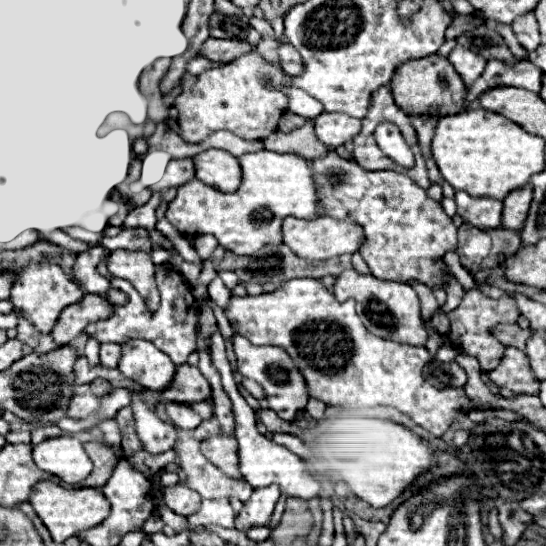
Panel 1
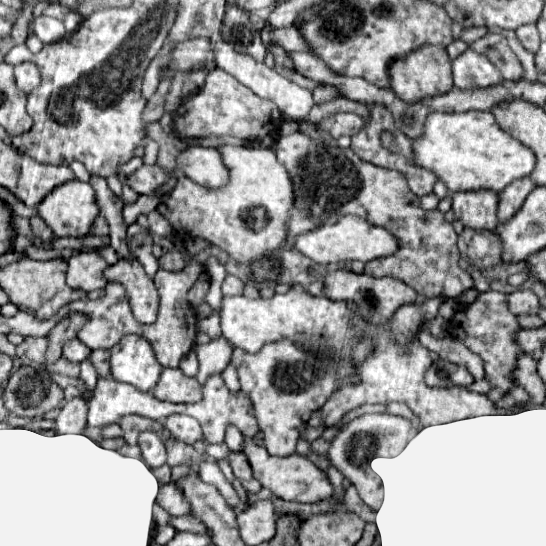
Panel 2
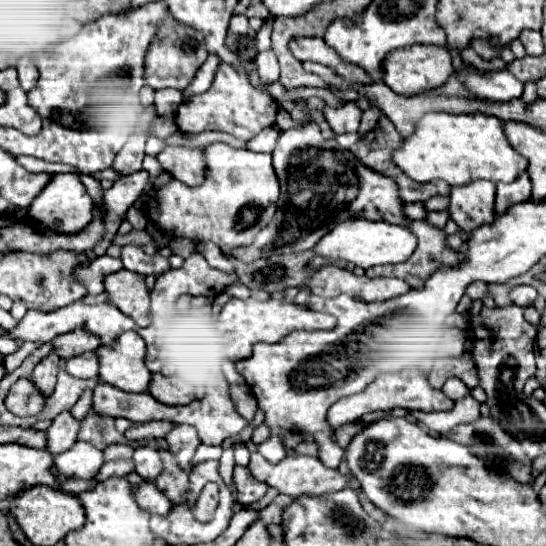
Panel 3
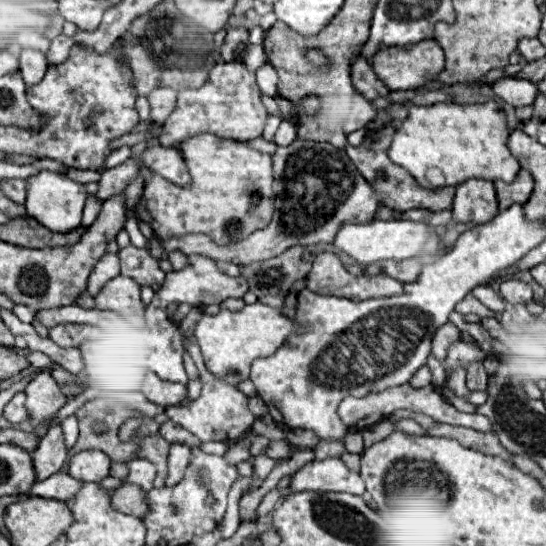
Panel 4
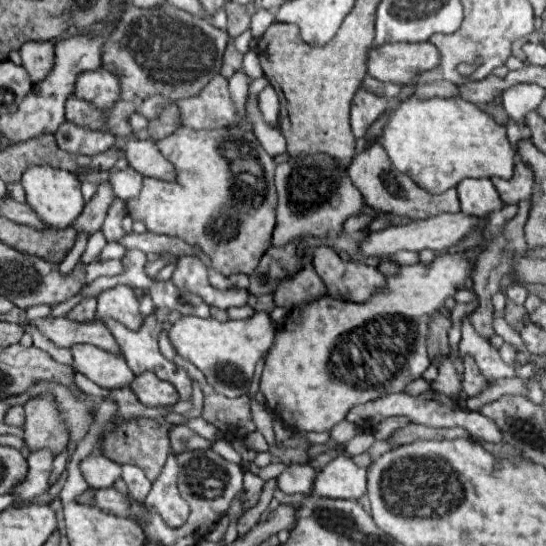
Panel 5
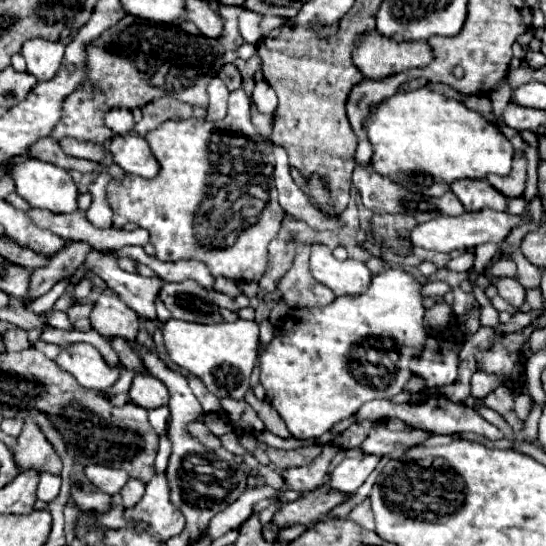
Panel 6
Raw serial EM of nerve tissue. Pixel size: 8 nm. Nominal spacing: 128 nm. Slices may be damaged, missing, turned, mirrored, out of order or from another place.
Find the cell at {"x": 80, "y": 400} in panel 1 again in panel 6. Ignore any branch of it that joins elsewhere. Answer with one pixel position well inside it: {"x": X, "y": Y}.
{"x": 20, "y": 497}

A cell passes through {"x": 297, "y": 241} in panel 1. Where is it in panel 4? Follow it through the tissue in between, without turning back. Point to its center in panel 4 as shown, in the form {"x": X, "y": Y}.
{"x": 380, "y": 241}

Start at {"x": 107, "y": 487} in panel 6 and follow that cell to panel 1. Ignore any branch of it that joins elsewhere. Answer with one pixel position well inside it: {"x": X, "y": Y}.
{"x": 64, "y": 456}

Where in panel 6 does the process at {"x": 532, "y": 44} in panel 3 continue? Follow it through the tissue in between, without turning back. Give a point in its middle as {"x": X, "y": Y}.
{"x": 536, "y": 59}

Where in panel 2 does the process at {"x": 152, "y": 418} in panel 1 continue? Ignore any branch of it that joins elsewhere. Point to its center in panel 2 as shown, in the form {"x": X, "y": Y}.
{"x": 152, "y": 448}

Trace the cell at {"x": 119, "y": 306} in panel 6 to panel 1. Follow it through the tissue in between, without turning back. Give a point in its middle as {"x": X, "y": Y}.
{"x": 138, "y": 267}

